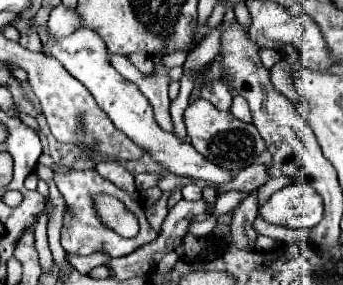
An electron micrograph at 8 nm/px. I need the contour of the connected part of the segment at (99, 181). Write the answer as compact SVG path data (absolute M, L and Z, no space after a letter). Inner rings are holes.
M87 169L87 171L69 171L69 173L57 173L55 175L55 185L57 189L61 191L61 195L65 197L65 201L69 203L71 207L71 215L65 217L65 229L61 233L61 245L67 253L95 253L99 249L107 251L111 257L123 257L131 251L135 251L137 247L153 241L157 237L157 233L149 227L147 219L145 219L145 213L143 213L143 205L139 203L139 199L131 199L125 191L121 191L119 187L115 187L111 181L103 179L95 169ZM101 193L107 193L107 195L113 195L117 197L139 221L139 233L133 237L133 239L125 239L121 235L117 235L113 229L109 229L97 215L97 209L95 209L95 197L101 195Z

